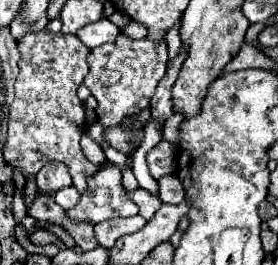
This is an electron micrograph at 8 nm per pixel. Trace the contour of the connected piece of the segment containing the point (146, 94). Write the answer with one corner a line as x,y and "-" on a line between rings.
119,36
113,44
103,44
91,50
89,58
89,74
85,76
85,86
97,100
97,120
103,128
117,126
129,114
141,112
149,106
151,96
157,90
157,84
165,76
167,68
167,44
161,42
157,46
149,40
131,40
127,36

